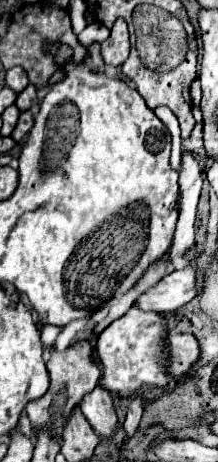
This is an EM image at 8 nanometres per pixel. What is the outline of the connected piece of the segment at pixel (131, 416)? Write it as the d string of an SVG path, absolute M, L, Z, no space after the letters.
M133 397L133 401L129 401L129 407L127 407L127 417L125 417L125 423L123 423L123 429L127 431L127 437L133 437L137 427L139 427L139 421L141 421L141 413L143 413L143 397Z

